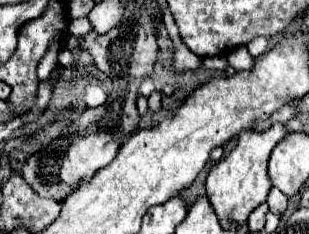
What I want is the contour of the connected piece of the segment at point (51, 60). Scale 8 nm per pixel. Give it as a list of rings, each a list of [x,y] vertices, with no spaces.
[[[53,40],[49,50],[47,50],[47,54],[41,58],[41,62],[37,66],[37,78],[39,80],[47,80],[49,78],[51,70],[57,66],[57,54],[59,54],[59,42]]]

